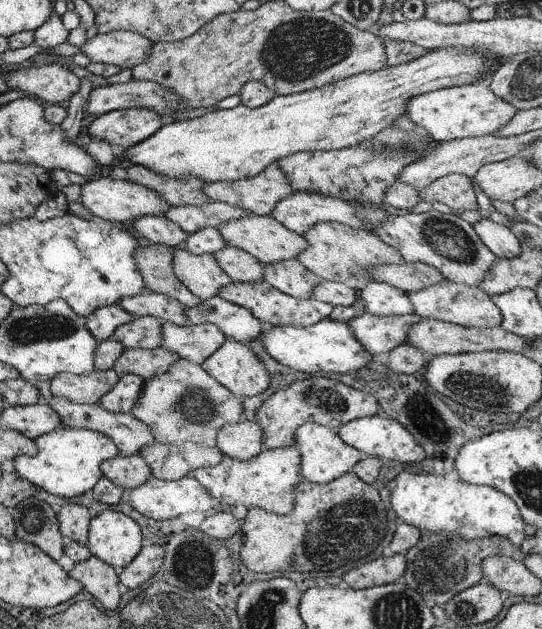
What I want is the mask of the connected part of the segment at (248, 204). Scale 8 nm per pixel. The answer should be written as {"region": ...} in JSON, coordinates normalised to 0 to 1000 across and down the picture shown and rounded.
{"region":[[[504,259],[463,283],[386,291],[380,307],[389,320],[452,329],[467,342],[489,343],[500,342],[513,321],[544,305],[517,261]]]}

